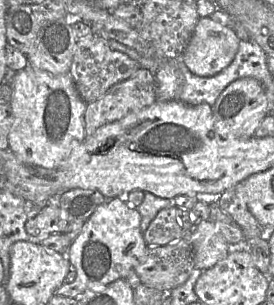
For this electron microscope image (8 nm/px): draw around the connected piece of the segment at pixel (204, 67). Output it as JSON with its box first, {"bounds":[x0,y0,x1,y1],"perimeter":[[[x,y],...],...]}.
{"bounds":[181,18,240,77],"perimeter":[[[199,18],[181,60],[193,74],[212,77],[232,63],[240,41],[230,27]]]}

